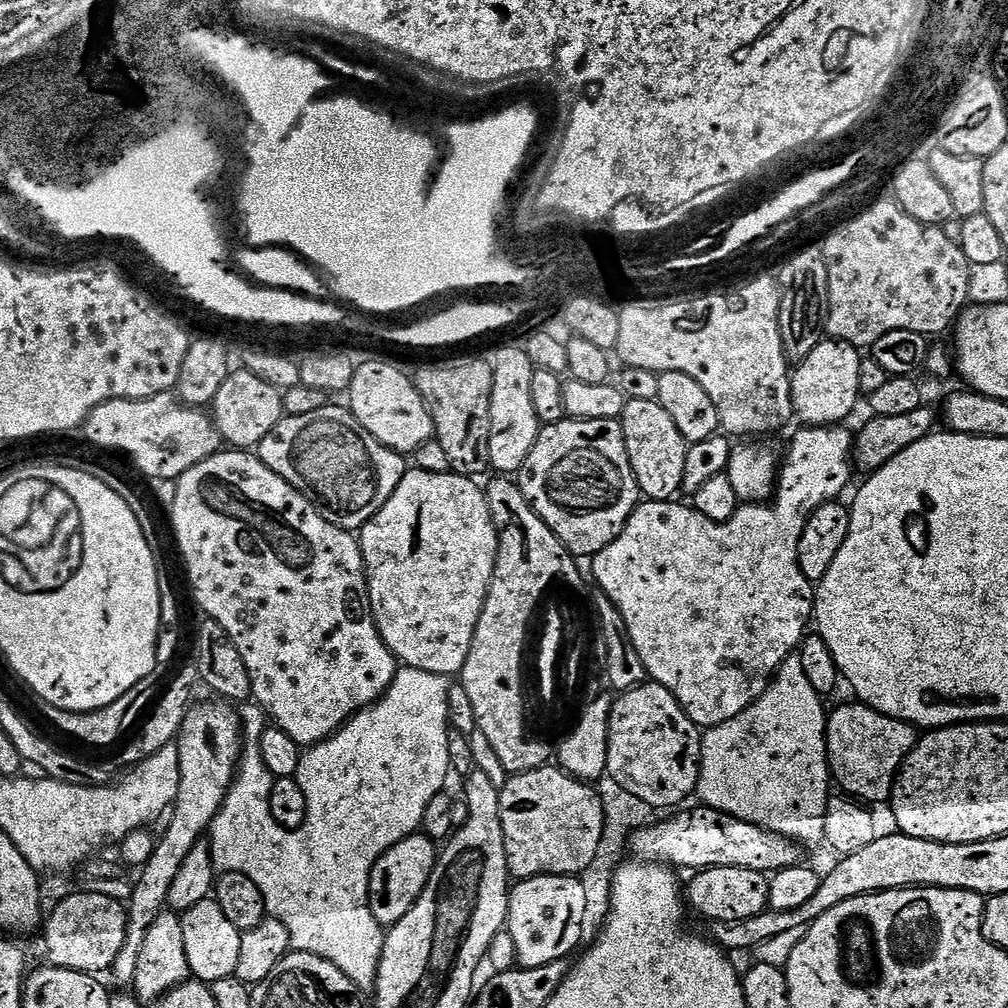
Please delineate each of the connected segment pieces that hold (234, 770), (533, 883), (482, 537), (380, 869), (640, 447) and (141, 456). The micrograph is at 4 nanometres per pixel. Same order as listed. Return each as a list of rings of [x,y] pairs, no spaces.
[[[223,703],[212,704],[209,708],[193,707],[180,726],[178,743],[180,745],[181,782],[178,790],[173,820],[163,829],[162,837],[155,841],[153,856],[139,869],[140,881],[136,880],[132,889],[132,898],[127,901],[128,929],[126,942],[114,958],[110,976],[120,986],[131,985],[134,970],[138,970],[138,953],[142,942],[146,942],[146,930],[154,926],[160,913],[165,911],[170,885],[174,883],[186,854],[201,843],[204,831],[213,827],[224,800],[232,789],[232,781],[238,775],[238,765],[242,755],[242,721],[235,711],[223,708]]]
[[[535,876],[529,880],[521,880],[509,891],[508,894],[508,918],[506,921],[506,931],[510,938],[514,938],[514,946],[518,949],[518,958],[520,959],[519,967],[537,968],[546,966],[555,960],[563,960],[571,957],[571,952],[580,944],[580,939],[584,936],[584,919],[588,916],[588,892],[584,889],[583,879],[580,876]]]
[[[413,467],[411,470],[405,471],[402,482],[398,482],[398,490],[394,490],[394,494],[390,494],[386,506],[382,506],[382,510],[378,510],[370,523],[364,525],[358,532],[360,549],[364,555],[364,569],[368,572],[368,597],[372,603],[372,617],[376,619],[381,638],[386,642],[389,650],[396,655],[397,661],[401,665],[426,670],[430,674],[442,674],[449,678],[455,677],[464,669],[464,663],[470,654],[470,646],[474,642],[474,630],[478,626],[482,606],[486,602],[486,594],[492,581],[500,549],[500,529],[496,527],[492,517],[485,489],[481,485],[479,488],[476,483],[477,481],[473,477],[455,470],[427,472]]]
[[[423,834],[408,836],[398,842],[374,866],[370,874],[370,890],[368,905],[376,921],[382,926],[397,924],[418,902],[418,898],[426,890],[432,872],[436,869],[438,859],[438,844],[432,837]]]
[[[629,400],[619,422],[624,431],[626,454],[630,458],[630,466],[634,470],[641,493],[649,500],[672,500],[675,492],[679,493],[683,489],[686,460],[690,447],[684,435],[678,430],[678,426],[674,424],[674,418],[666,414],[659,400]]]
[[[175,395],[152,396],[149,400],[111,400],[98,406],[82,425],[82,433],[92,444],[100,448],[117,448],[125,452],[142,471],[145,477],[157,476],[162,479],[179,480],[180,475],[204,460],[221,451],[220,432],[216,429],[216,421],[207,411],[181,402]]]

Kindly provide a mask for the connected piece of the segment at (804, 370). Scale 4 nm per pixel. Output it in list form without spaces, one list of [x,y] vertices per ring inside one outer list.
[[[825,338],[802,361],[795,365],[792,372],[792,405],[797,417],[804,419],[808,426],[836,426],[851,414],[856,403],[862,400],[860,391],[860,362],[861,353],[852,344],[843,344],[840,340]]]

